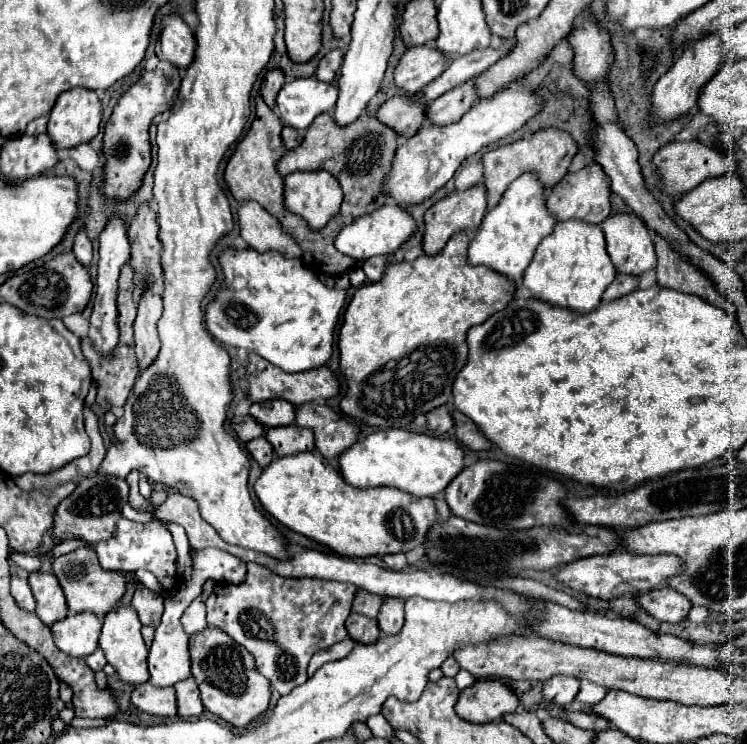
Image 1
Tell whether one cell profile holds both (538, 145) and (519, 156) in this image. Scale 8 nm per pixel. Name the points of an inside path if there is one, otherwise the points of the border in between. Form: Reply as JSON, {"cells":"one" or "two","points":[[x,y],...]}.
{"cells":"one","points":[[530,156]]}

